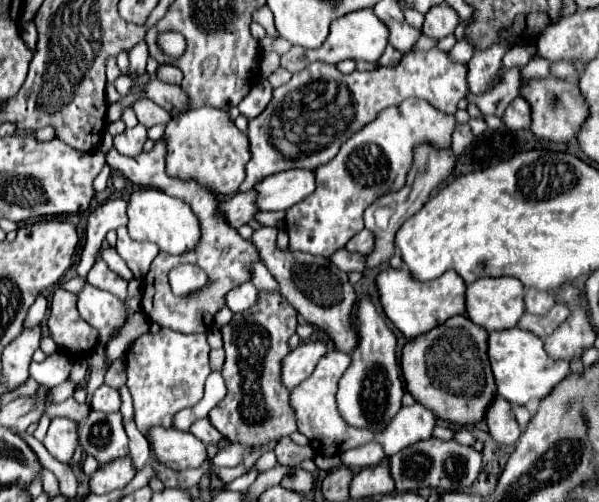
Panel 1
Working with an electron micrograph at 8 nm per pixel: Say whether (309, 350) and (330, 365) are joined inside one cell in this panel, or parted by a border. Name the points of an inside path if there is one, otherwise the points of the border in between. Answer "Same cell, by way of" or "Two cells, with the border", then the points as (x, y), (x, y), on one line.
Two cells, with the border (291, 390), (298, 387), (300, 383), (306, 382), (306, 379), (309, 379), (310, 375), (314, 374), (318, 363), (324, 355), (327, 355), (327, 352)

